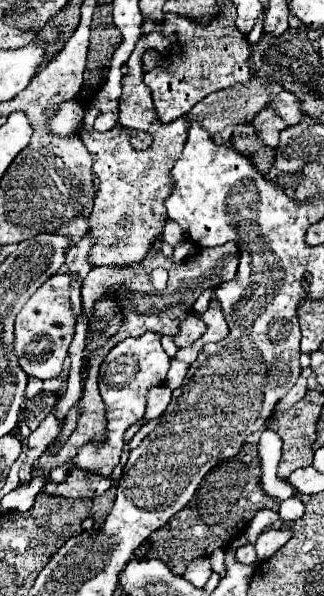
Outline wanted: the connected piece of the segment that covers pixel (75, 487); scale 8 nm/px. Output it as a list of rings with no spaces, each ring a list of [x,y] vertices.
[[[73,471],[73,475],[69,475],[69,479],[61,485],[51,483],[49,487],[45,487],[45,493],[51,495],[63,495],[69,499],[93,499],[103,495],[109,487],[113,485],[111,479],[101,479],[101,475],[85,475],[83,471]]]

